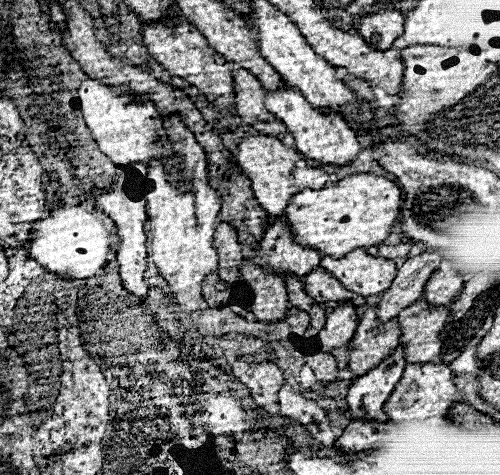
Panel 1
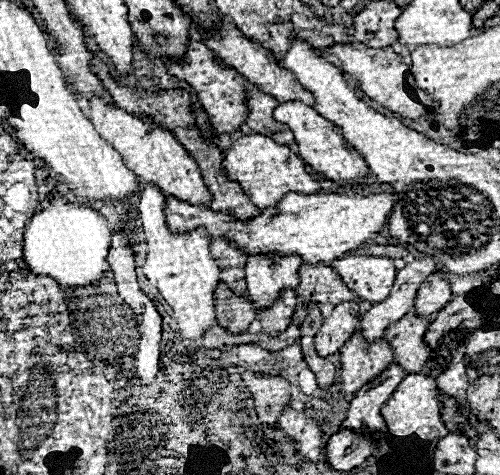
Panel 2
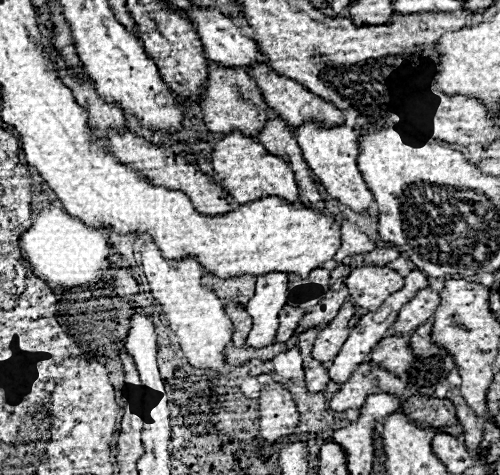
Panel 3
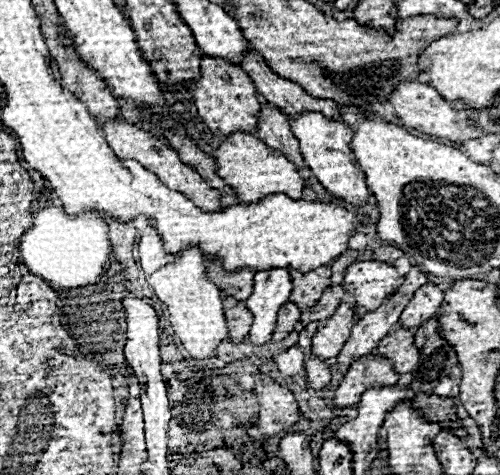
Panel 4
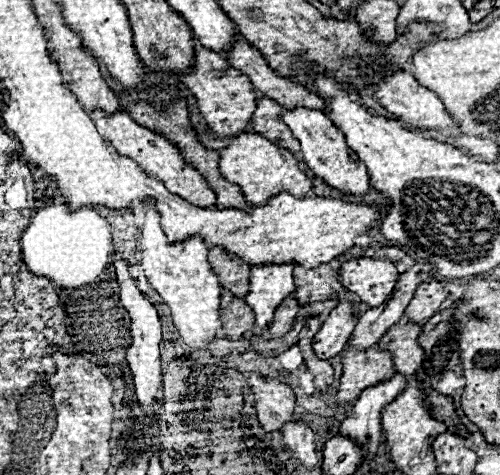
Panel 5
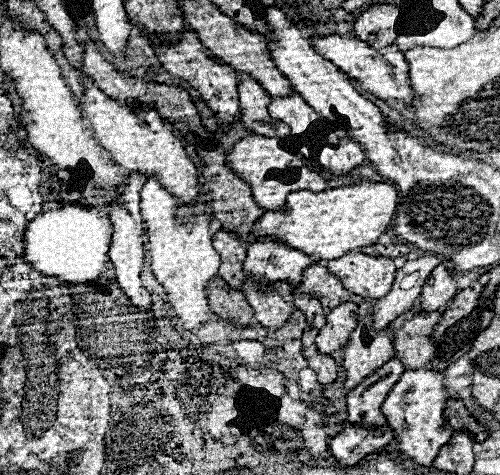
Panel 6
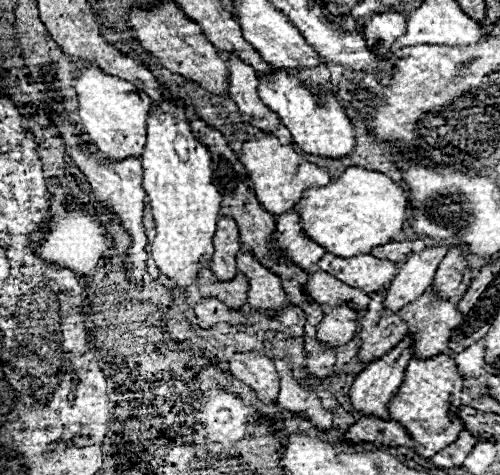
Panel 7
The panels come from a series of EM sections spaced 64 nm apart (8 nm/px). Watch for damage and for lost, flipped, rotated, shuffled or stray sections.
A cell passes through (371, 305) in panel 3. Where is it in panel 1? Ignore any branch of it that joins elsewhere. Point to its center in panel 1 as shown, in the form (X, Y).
(360, 273)

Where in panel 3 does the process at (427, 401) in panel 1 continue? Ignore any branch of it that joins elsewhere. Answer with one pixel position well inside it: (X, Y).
(410, 462)

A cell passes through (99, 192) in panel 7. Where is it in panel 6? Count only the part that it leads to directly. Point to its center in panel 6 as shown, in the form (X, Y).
(126, 254)

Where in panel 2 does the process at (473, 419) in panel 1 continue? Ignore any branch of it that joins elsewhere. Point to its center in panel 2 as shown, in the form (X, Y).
(455, 422)

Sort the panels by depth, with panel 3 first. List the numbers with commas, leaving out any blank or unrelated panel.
3, 4, 5, 2, 6, 1, 7

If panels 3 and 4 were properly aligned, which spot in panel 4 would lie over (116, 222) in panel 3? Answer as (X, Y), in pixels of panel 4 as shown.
(116, 222)

